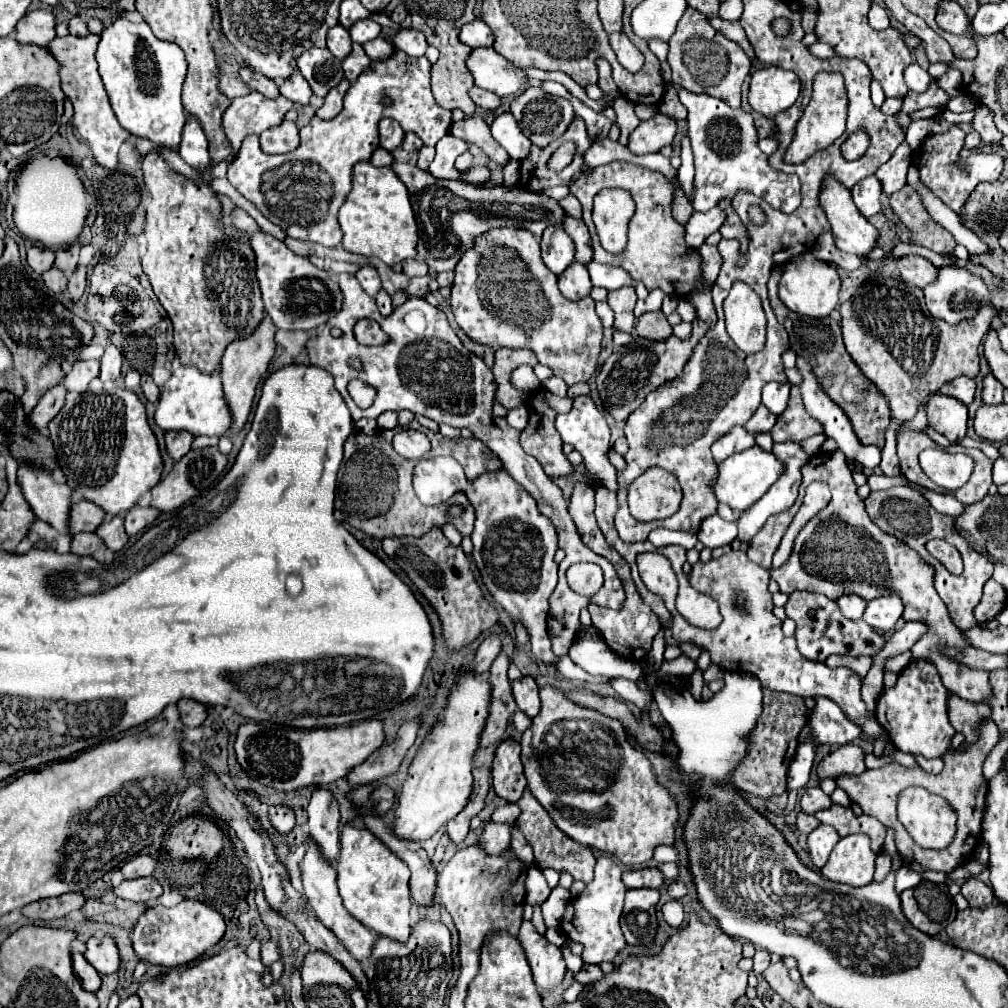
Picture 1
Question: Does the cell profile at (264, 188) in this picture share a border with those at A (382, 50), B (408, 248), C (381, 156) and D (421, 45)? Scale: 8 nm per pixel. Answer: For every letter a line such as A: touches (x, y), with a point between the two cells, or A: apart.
A: touches (384, 58)
B: touches (346, 198)
C: touches (372, 153)
D: touches (407, 53)

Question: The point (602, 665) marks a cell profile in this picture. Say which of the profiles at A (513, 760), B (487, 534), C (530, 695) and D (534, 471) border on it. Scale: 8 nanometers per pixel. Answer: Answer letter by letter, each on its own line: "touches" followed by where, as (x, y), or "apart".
A: apart
B: touches (586, 670)
C: apart
D: touches (571, 645)

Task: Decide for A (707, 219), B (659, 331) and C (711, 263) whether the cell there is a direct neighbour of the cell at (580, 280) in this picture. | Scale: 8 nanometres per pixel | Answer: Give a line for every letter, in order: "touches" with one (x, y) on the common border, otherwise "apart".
A: apart
B: apart
C: apart

